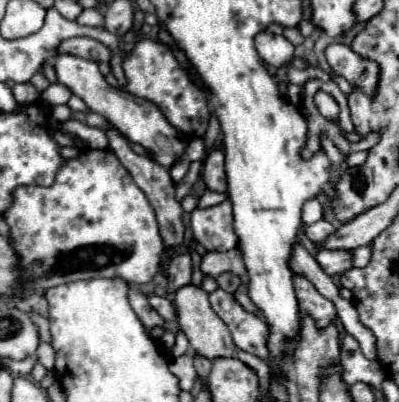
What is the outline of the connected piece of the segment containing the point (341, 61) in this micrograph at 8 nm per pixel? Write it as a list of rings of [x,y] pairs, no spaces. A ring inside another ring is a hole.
[[[329,44],[325,48],[325,58],[335,74],[341,74],[347,82],[357,84],[369,96],[375,92],[377,76],[379,76],[377,62],[359,58],[345,44]]]

